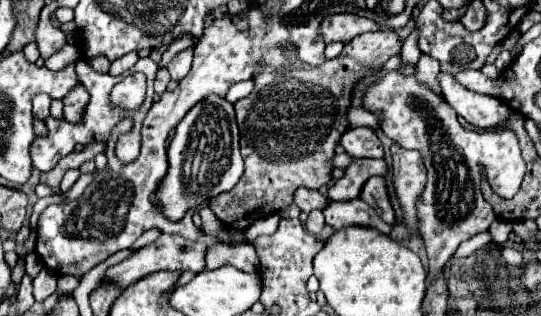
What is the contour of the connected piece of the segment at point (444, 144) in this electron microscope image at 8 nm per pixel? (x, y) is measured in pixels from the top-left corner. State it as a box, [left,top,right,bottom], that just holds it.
[363,71,525,285]

